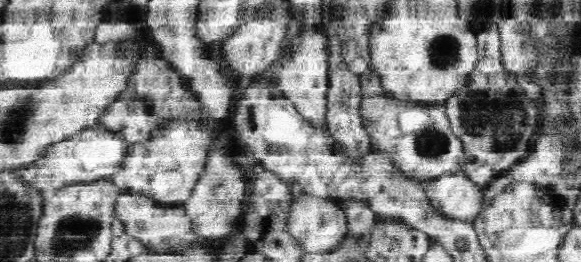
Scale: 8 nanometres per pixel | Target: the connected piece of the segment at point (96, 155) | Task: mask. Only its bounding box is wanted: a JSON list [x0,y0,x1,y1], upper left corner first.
[18,124,129,191]

